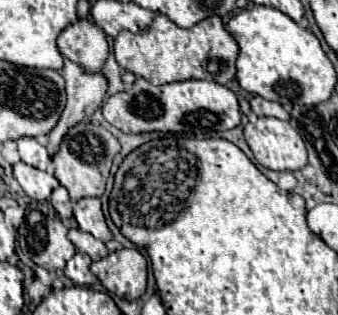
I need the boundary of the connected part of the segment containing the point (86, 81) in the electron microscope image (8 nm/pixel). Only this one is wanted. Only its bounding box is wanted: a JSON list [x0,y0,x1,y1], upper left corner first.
[47,60,107,156]

